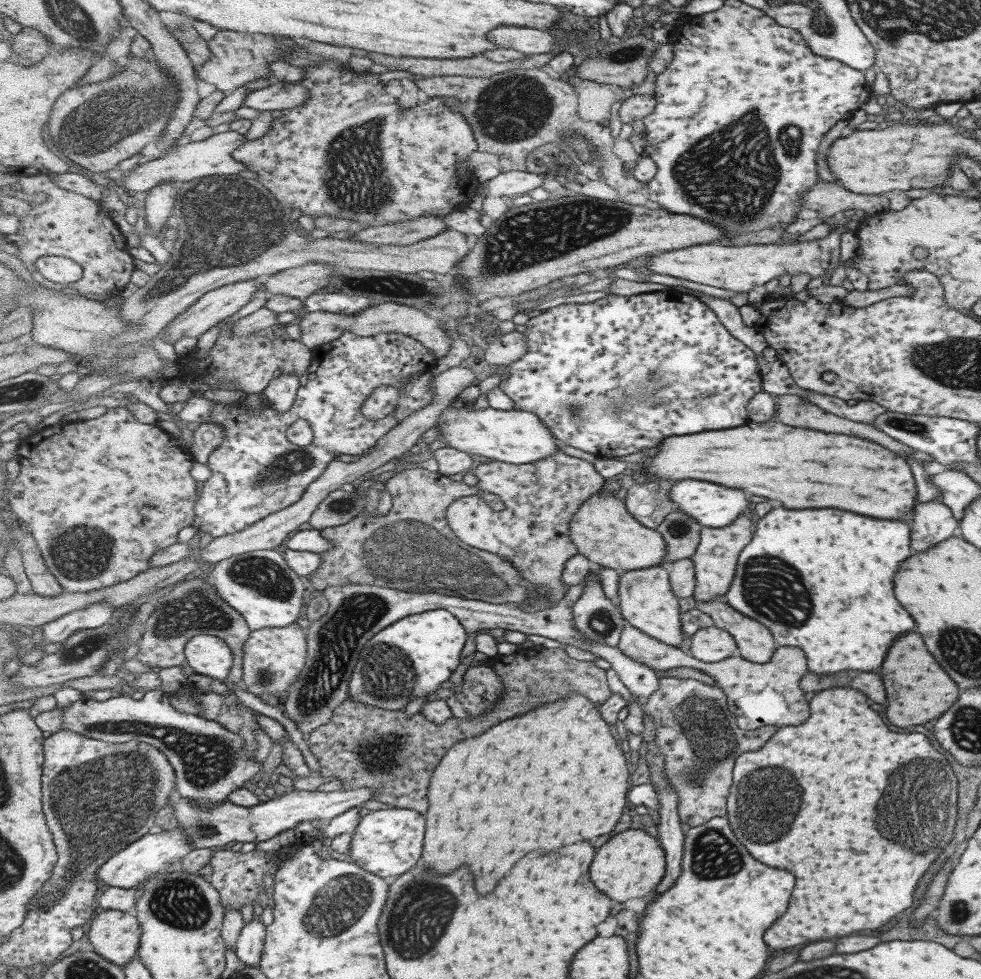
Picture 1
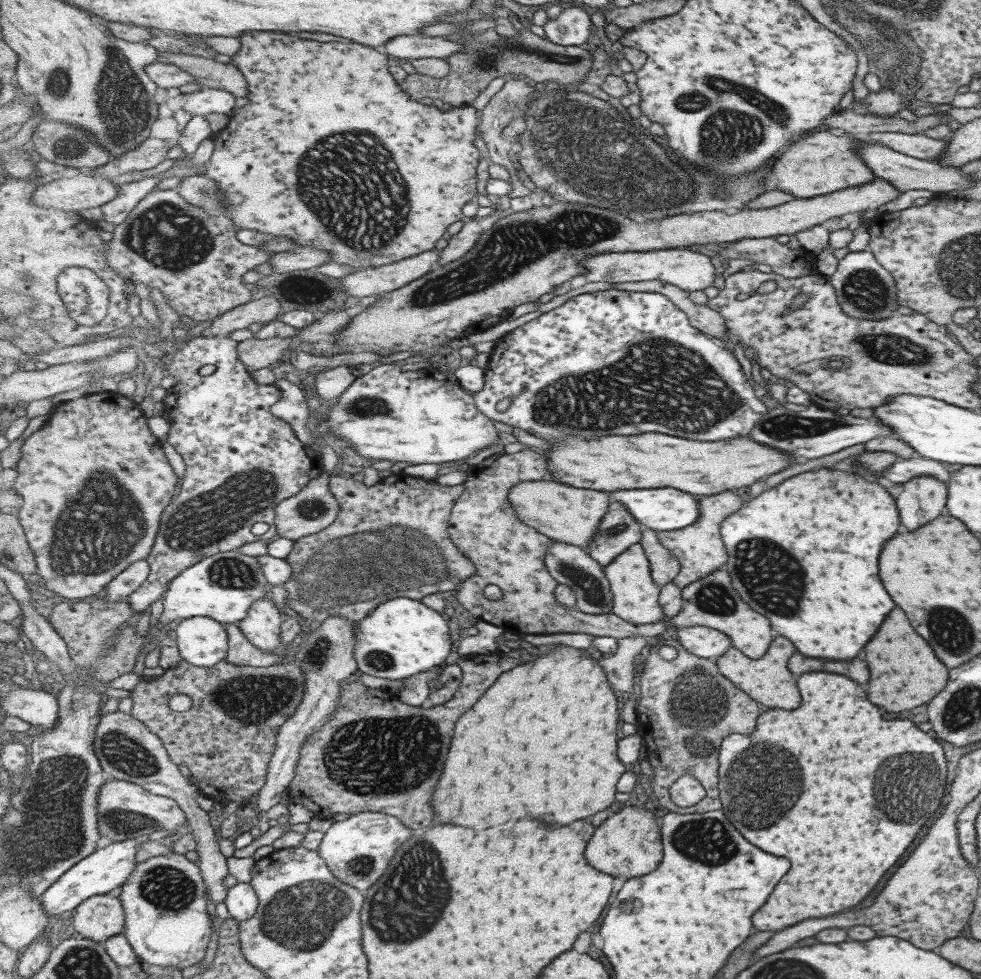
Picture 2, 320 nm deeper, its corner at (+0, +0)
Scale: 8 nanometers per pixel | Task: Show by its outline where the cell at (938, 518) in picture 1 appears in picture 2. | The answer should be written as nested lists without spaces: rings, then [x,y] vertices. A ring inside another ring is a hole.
[[[921,475],[911,477],[907,482],[901,484],[901,492],[894,498],[899,510],[899,524],[903,530],[915,530],[919,524],[933,520],[936,516],[942,515],[946,505],[946,484],[936,478]]]

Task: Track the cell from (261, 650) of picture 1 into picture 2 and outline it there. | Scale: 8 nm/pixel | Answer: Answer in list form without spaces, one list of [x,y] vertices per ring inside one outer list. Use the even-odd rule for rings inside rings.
[[[271,598],[259,599],[242,620],[239,628],[261,650],[275,651],[282,645],[283,616]]]

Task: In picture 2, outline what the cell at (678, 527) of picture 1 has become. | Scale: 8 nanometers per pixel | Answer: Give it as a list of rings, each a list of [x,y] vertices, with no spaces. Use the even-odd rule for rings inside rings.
[[[648,527],[642,530],[642,545],[646,549],[647,556],[650,559],[651,572],[654,577],[655,584],[659,586],[667,586],[674,582],[680,573],[681,563],[676,556],[671,554],[671,551],[665,544],[659,540],[661,532]]]

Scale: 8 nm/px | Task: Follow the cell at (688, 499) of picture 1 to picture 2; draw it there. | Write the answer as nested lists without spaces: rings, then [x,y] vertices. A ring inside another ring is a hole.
[[[654,488],[624,490],[610,494],[611,502],[619,501],[629,508],[629,511],[644,527],[664,531],[678,531],[697,522],[700,514],[699,496],[690,492],[683,492],[678,488]]]

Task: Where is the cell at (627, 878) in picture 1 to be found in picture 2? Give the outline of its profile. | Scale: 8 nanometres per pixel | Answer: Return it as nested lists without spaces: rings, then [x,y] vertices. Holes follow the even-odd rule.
[[[626,804],[597,828],[591,844],[587,846],[587,860],[591,860],[595,868],[611,872],[613,876],[635,878],[653,872],[661,864],[664,854],[661,826],[657,824],[655,815],[648,808]]]

